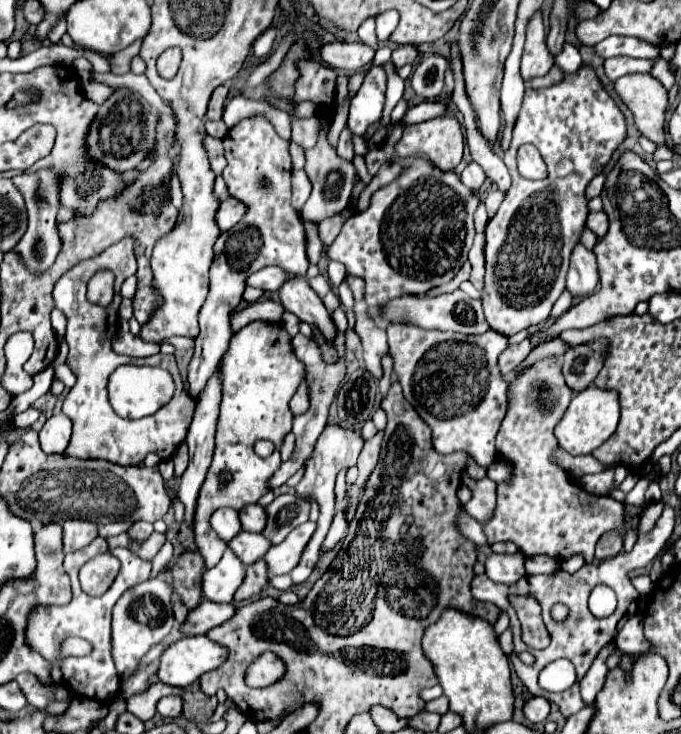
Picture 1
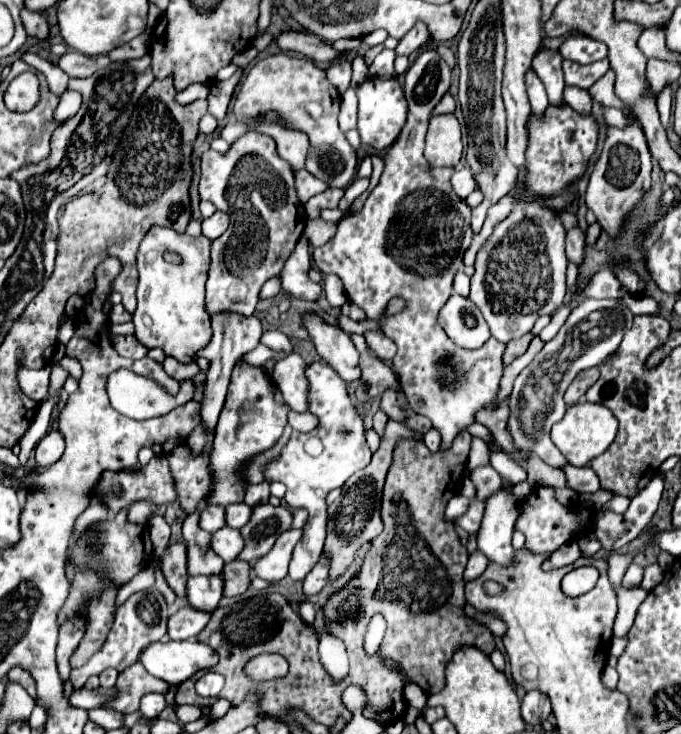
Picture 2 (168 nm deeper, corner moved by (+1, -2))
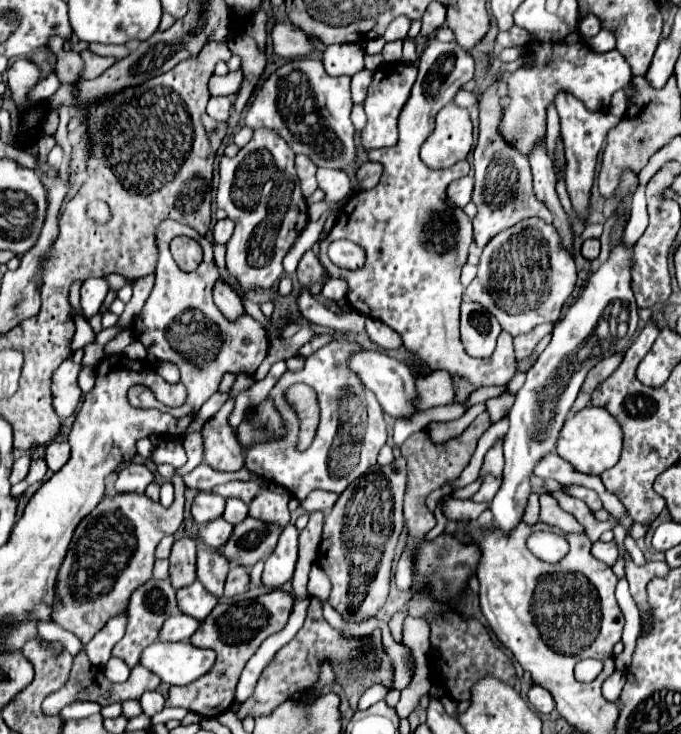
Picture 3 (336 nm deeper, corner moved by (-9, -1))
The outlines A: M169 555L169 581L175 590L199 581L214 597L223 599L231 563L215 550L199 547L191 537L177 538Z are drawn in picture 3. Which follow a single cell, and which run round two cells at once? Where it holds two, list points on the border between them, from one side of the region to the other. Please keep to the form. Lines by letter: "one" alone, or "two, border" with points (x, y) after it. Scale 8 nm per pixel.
A: two, border (198, 546), (195, 563), (197, 579)

